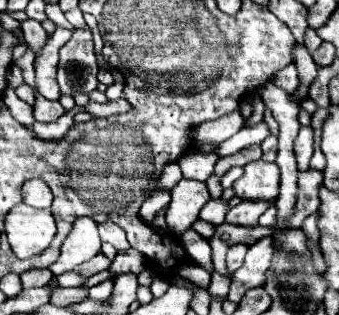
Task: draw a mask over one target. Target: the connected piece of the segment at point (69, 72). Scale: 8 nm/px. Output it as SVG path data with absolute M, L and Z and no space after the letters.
M75 29L73 37L59 49L57 81L61 93L71 97L97 89L97 61L89 29Z

